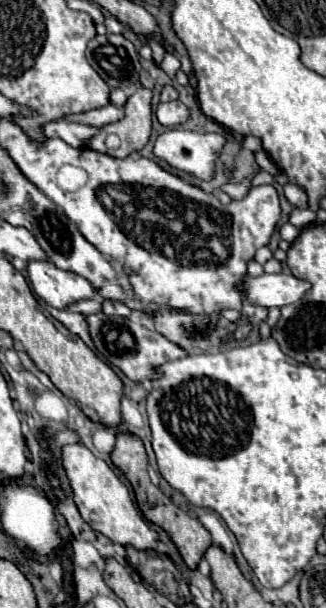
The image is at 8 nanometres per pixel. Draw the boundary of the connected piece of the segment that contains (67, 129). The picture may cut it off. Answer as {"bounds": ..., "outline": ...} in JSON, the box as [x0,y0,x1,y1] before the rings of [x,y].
{"bounds":[44,121,98,149],"outline":[[[54,121],[54,123],[46,123],[44,125],[44,135],[48,139],[58,137],[62,141],[66,141],[68,145],[82,149],[88,147],[90,139],[98,133],[98,127],[92,125],[84,125],[84,123],[72,123],[72,121]]]}

